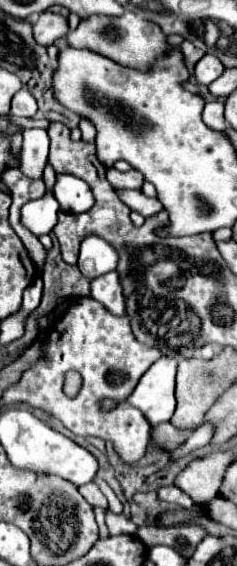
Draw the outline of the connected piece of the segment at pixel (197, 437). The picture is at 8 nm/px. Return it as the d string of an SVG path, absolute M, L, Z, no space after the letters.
M204 423L204 425L200 425L198 429L194 429L194 431L190 433L186 445L180 449L180 455L190 453L190 451L196 449L196 447L208 445L208 443L212 441L212 437L214 437L214 431L216 431L216 425L214 425L214 423Z

